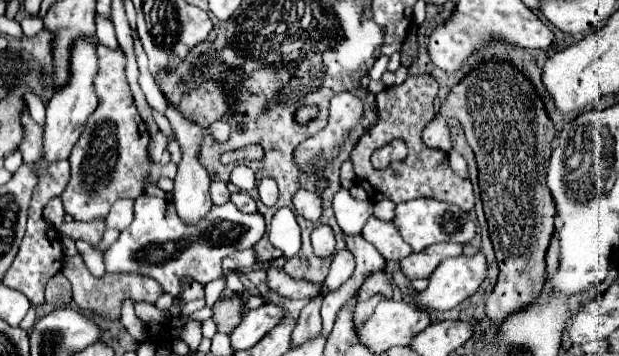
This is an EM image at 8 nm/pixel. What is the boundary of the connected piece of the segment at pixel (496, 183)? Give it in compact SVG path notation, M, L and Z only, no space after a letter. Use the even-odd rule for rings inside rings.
M488 61L476 67L452 89L440 113L444 117L452 115L462 123L476 155L484 213L500 267L498 283L486 303L486 313L500 325L510 313L542 295L544 285L540 283L544 283L546 273L544 257L556 217L556 205L546 187L548 159L556 131L534 85L506 63Z

